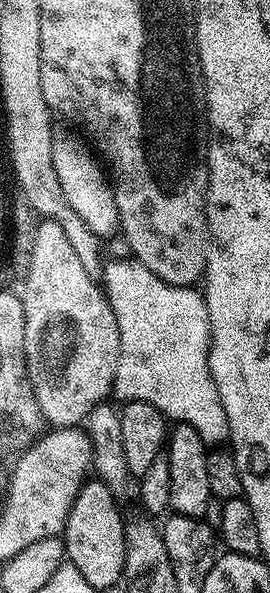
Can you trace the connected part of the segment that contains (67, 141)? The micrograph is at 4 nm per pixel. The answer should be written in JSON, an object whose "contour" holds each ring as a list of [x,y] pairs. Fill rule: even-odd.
{"contour":[[[60,132],[54,136],[53,168],[57,170],[57,179],[61,182],[61,191],[65,191],[65,199],[69,199],[69,207],[77,211],[80,219],[85,219],[85,227],[89,227],[89,231],[96,233],[100,239],[107,239],[114,233],[116,236],[120,228],[115,191],[100,158],[82,136],[79,138],[71,133]]]}

